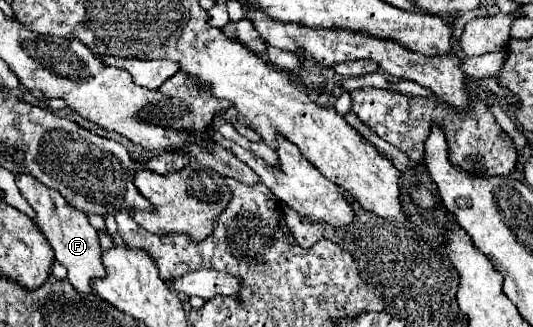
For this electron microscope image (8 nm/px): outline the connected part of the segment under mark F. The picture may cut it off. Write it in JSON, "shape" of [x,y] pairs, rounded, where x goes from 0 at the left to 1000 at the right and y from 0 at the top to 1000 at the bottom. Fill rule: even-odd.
{"shape":[[[45,523],[30,529],[30,566],[34,566],[41,602],[64,633],[68,682],[71,682],[75,706],[86,719],[90,743],[98,749],[105,798],[124,810],[128,859],[143,878],[143,890],[173,896],[169,859],[176,847],[191,847],[195,817],[188,804],[191,761],[188,761],[184,713],[169,688],[165,664],[154,645],[143,645],[143,633],[128,633],[128,621],[120,621],[116,596],[105,596],[105,584],[98,584],[94,572],[83,572],[79,560],[68,560],[68,547],[60,547],[60,535],[45,535]]]}

